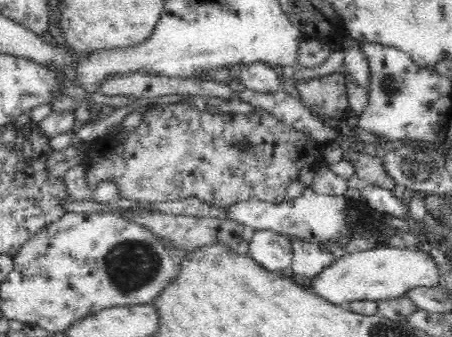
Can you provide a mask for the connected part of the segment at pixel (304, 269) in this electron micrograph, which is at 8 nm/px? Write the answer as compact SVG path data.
M288 237L292 244L293 258L291 268L296 279L312 279L317 276L323 267L329 266L336 258L325 251L323 244L304 243L295 237Z

